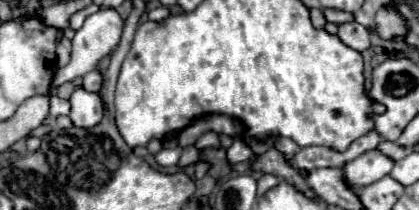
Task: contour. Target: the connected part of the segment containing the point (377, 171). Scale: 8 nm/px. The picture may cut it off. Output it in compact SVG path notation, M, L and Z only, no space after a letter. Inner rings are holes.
M370 150L344 166L344 180L354 190L364 188L364 186L388 176L392 166L394 166L394 162L390 158L386 158L378 150Z

